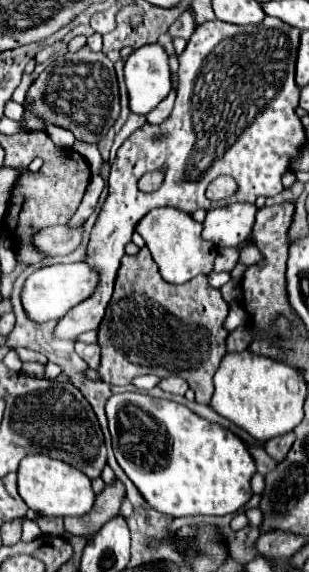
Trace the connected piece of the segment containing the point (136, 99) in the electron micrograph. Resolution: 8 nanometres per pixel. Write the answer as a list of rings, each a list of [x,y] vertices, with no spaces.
[[[159,43],[145,45],[125,61],[125,85],[129,93],[129,111],[147,115],[171,91],[169,55]]]

